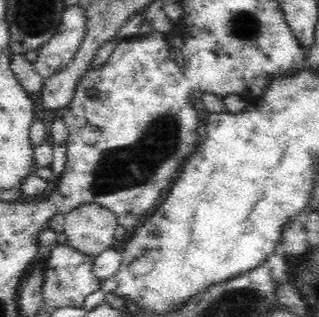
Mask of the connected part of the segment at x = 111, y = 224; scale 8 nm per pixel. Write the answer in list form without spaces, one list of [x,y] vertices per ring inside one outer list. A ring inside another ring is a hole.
[[[81,204],[63,216],[63,219],[66,244],[84,255],[97,257],[103,250],[118,243],[114,239],[119,225],[117,216],[104,205]]]

